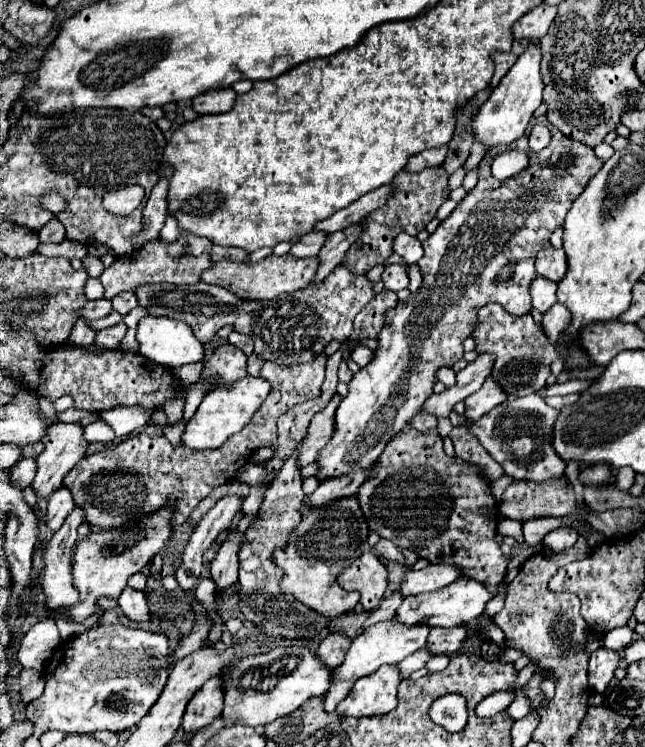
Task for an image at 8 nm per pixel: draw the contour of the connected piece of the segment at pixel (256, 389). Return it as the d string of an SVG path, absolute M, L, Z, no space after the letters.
M245 377L231 385L221 385L209 391L201 405L197 407L195 415L187 421L181 441L189 449L219 449L227 437L239 433L253 417L253 413L263 405L265 397L269 395L271 385L261 377Z

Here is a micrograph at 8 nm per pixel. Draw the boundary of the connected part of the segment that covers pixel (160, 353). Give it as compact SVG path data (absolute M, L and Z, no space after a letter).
M167 317L141 319L137 341L143 357L169 369L205 359L205 347L189 333L189 325Z

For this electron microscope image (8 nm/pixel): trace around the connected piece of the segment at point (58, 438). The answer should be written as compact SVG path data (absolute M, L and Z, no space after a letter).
M57 423L47 429L43 445L45 451L37 457L37 475L31 487L39 497L49 497L61 487L61 477L85 457L89 443L83 437L83 425Z

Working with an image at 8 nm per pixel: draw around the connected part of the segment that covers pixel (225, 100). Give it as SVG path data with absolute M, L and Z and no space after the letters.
M211 89L193 99L193 109L199 115L211 115L211 113L225 113L233 107L237 93L229 89Z

